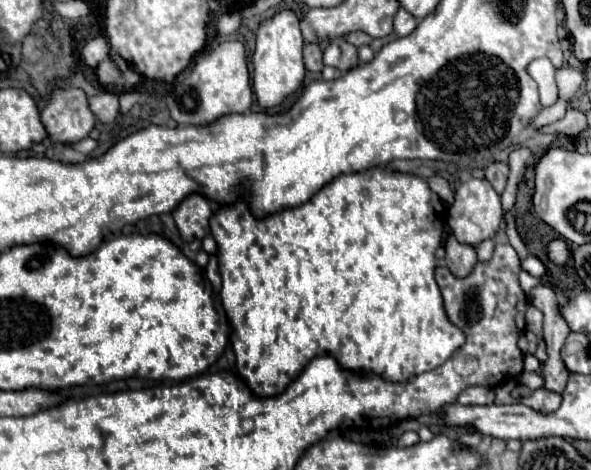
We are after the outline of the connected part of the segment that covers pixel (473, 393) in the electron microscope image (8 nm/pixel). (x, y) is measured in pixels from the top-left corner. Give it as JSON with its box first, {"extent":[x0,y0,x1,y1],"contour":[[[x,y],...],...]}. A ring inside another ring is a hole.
{"extent":[458,385,494,405],"contour":[[[472,385],[464,389],[458,397],[460,405],[492,405],[494,403],[494,391],[482,385]]]}

